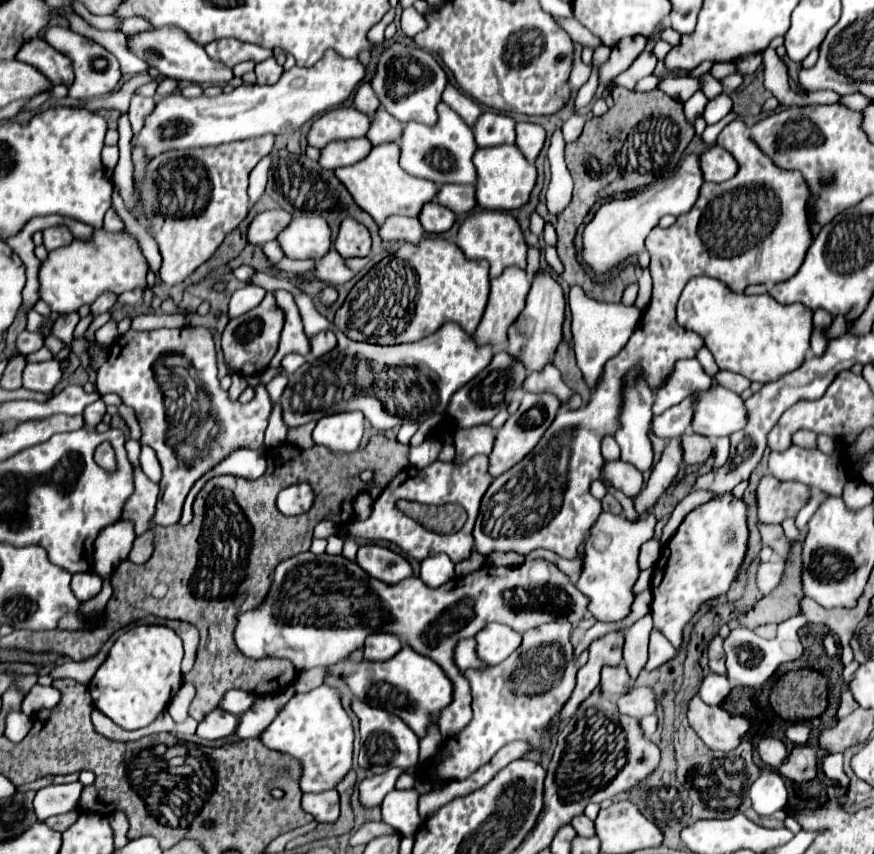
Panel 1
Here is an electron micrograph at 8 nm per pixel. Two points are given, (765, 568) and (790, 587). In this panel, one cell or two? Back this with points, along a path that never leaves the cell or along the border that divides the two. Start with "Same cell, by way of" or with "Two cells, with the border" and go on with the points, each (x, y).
Two cells, with the border (764, 596), (772, 593), (772, 591), (775, 589), (775, 586), (778, 586), (781, 583), (781, 578), (784, 578), (786, 563)

